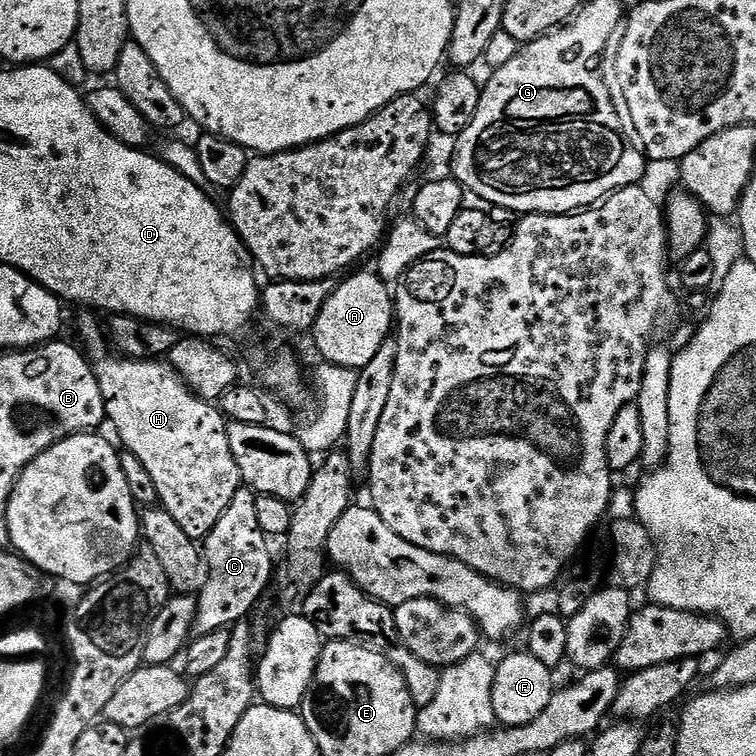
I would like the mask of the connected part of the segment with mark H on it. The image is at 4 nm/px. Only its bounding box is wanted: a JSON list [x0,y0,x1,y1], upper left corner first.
[80,317,242,541]

